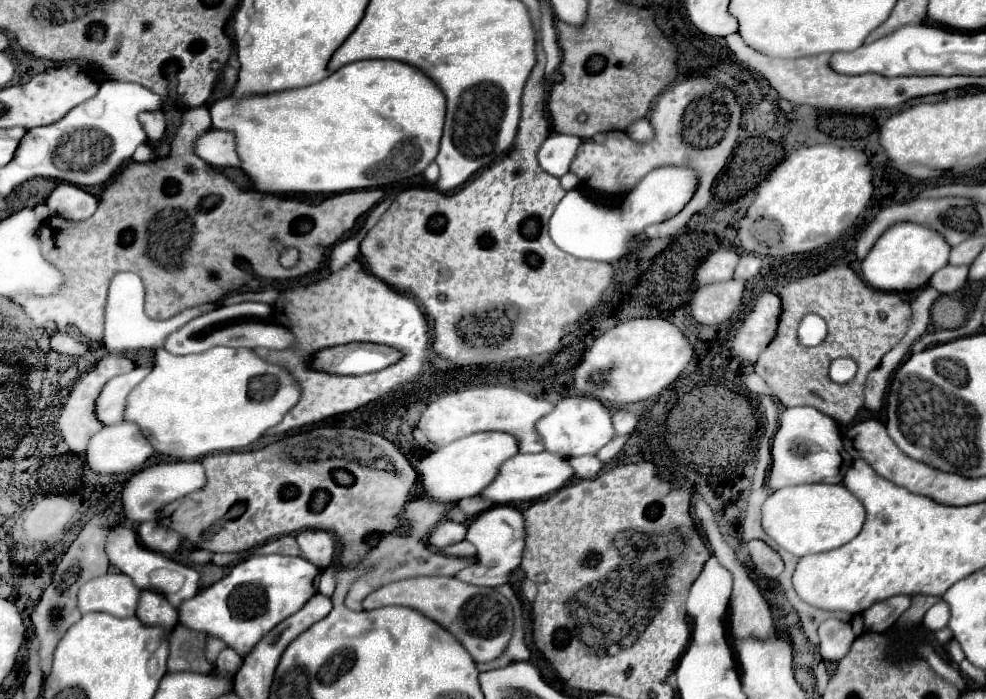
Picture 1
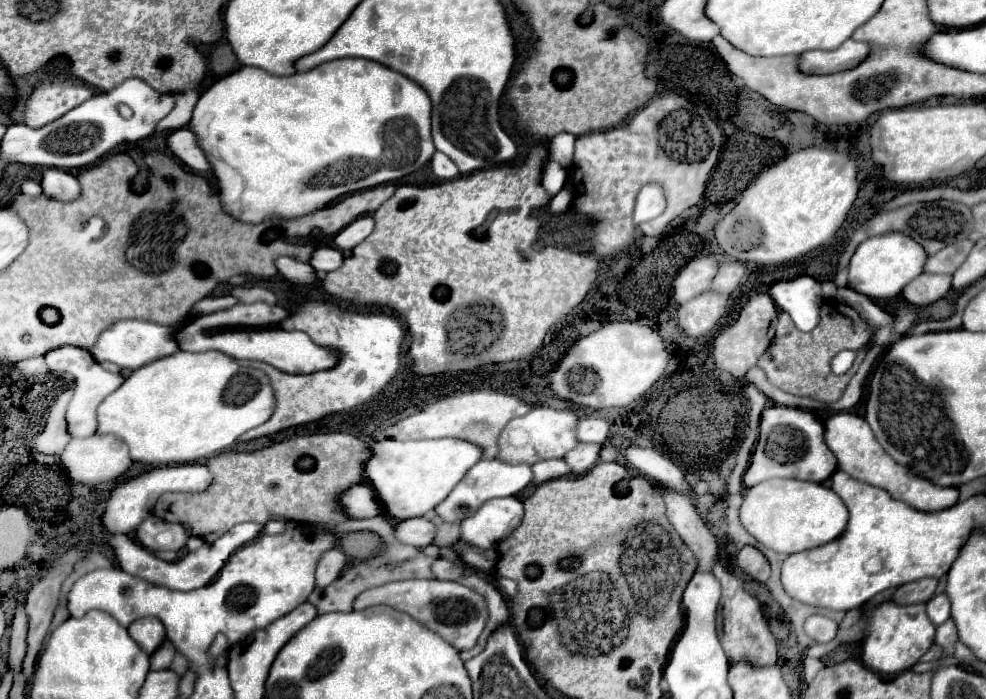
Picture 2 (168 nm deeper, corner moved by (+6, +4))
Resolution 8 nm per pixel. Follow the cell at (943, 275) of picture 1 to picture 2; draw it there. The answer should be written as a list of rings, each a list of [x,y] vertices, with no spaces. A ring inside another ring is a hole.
[[[922,273],[904,287],[902,295],[910,305],[924,307],[942,299],[950,291],[950,287],[952,287],[952,275]]]

